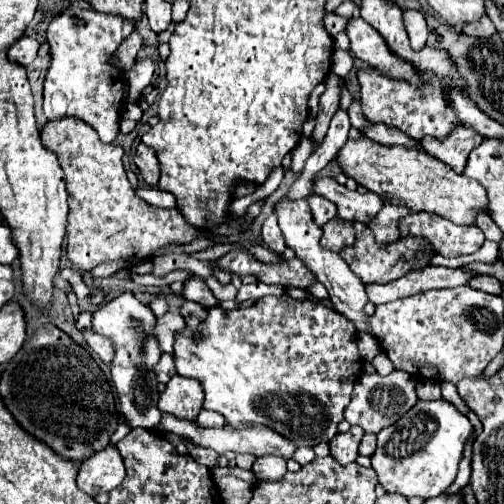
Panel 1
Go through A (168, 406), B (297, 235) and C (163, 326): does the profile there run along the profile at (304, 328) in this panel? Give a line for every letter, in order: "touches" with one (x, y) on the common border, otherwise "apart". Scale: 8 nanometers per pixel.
A: touches (197, 380)
B: touches (346, 318)
C: touches (175, 338)

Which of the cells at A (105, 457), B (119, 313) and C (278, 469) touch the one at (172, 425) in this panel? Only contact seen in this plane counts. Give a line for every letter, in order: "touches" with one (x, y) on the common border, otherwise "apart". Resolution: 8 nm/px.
A: apart
B: touches (160, 424)
C: touches (274, 455)

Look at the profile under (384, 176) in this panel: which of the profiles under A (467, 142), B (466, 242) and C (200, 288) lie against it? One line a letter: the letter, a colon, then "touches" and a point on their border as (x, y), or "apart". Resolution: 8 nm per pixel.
A: touches (443, 162)
B: touches (429, 212)
C: apart

